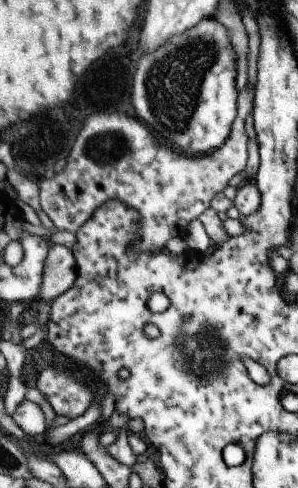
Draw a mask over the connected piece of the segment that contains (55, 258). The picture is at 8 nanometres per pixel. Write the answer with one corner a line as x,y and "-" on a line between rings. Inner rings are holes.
51,245
47,256
47,266
41,293
39,294
38,318
36,322
23,325
19,341
34,336
40,326
46,327
50,320
53,300
70,290
78,278
76,259
71,247
64,245

